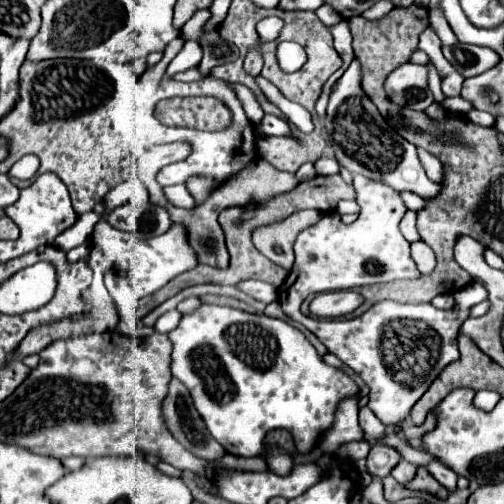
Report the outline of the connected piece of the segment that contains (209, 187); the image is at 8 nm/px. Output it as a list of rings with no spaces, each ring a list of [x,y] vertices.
[[[191,177],[191,181],[187,181],[187,191],[193,195],[195,205],[201,205],[215,191],[215,187],[215,181],[207,181],[207,177]]]

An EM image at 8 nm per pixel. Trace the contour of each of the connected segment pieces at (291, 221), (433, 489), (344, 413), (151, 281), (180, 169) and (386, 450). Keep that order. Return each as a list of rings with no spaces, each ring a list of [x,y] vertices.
[[[315,209],[293,213],[291,217],[287,217],[283,221],[257,227],[253,231],[253,245],[257,247],[259,253],[263,253],[275,265],[289,271],[295,261],[293,245],[297,233],[301,229],[317,223],[320,219],[321,213],[315,211]]]
[[[419,467],[415,479],[409,481],[405,487],[407,487],[407,489],[413,489],[413,491],[425,491],[425,493],[431,493],[431,495],[439,497],[441,501],[445,501],[445,499],[449,497],[449,491],[447,491],[443,485],[439,485],[439,483],[427,473],[425,467]]]
[[[359,395],[347,397],[339,403],[335,421],[327,433],[321,435],[319,445],[325,453],[337,453],[343,443],[363,439],[363,431],[359,427]]]
[[[101,219],[93,229],[91,243],[93,243],[93,247],[97,247],[103,253],[107,251],[107,255],[115,253],[119,269],[123,269],[127,273],[131,287],[139,289],[143,295],[153,295],[163,285],[167,285],[173,277],[199,265],[199,259],[195,257],[191,243],[187,243],[187,229],[183,229],[183,225],[173,225],[167,233],[141,241],[141,239],[133,237],[133,233],[117,231],[105,219]]]
[[[207,77],[203,81],[195,81],[195,83],[179,83],[179,81],[173,81],[173,79],[163,79],[157,93],[155,93],[155,101],[157,97],[159,99],[167,99],[171,97],[171,93],[183,93],[183,97],[187,93],[195,93],[197,95],[211,95],[211,97],[217,97],[229,111],[231,111],[231,125],[221,129],[221,131],[197,131],[197,129],[175,129],[175,127],[167,127],[167,125],[161,125],[159,121],[153,119],[153,125],[151,125],[151,143],[171,143],[171,141],[189,141],[191,147],[193,147],[193,153],[181,161],[181,163],[173,163],[173,165],[167,165],[163,167],[159,173],[157,173],[157,181],[161,187],[167,187],[167,185],[175,185],[175,183],[183,183],[187,177],[191,175],[209,175],[209,177],[215,177],[219,179],[219,183],[223,183],[225,179],[229,179],[231,175],[235,175],[237,171],[241,171],[243,167],[247,167],[247,163],[255,161],[257,155],[255,155],[255,131],[253,131],[253,125],[251,121],[245,117],[243,109],[241,109],[241,103],[239,99],[235,97],[235,93],[227,87],[225,81],[221,79],[213,79],[213,77]]]
[[[375,443],[371,445],[371,451],[367,455],[367,471],[375,477],[387,477],[391,473],[391,469],[401,461],[401,453],[391,447],[391,445],[383,445],[383,443]]]

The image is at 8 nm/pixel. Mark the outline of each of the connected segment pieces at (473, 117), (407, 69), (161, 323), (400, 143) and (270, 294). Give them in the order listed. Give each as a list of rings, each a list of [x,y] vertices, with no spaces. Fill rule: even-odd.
[[[476,109],[467,113],[467,119],[469,119],[469,121],[473,121],[475,125],[481,125],[481,127],[491,127],[491,125],[495,123],[495,119],[493,119],[489,113]]]
[[[417,49],[409,61],[411,63],[403,63],[401,67],[393,69],[387,75],[385,93],[397,105],[411,107],[415,111],[425,111],[433,103],[433,95],[427,87],[427,67],[425,67],[429,57],[421,49]]]
[[[169,311],[169,313],[165,313],[165,315],[161,315],[161,317],[157,319],[155,331],[167,335],[171,329],[177,327],[177,321],[179,321],[179,319],[181,319],[181,313],[179,313],[179,311]]]
[[[355,59],[349,65],[349,69],[341,75],[341,79],[333,85],[333,91],[329,97],[327,131],[333,131],[329,135],[329,143],[333,147],[335,159],[339,161],[339,165],[349,169],[353,175],[361,173],[373,181],[381,181],[393,187],[395,191],[413,191],[427,199],[435,197],[435,193],[439,193],[441,187],[439,183],[433,183],[425,175],[417,159],[415,145],[411,145],[393,127],[389,127],[389,123],[381,117],[377,107],[363,93],[359,79],[361,79],[361,67],[359,67],[359,61]],[[335,135],[339,137],[339,141],[335,139]]]
[[[247,279],[247,281],[239,281],[237,285],[243,293],[249,293],[251,297],[263,301],[263,303],[271,303],[277,299],[277,289],[271,285],[271,283],[265,283],[265,281],[259,281],[259,279]]]

